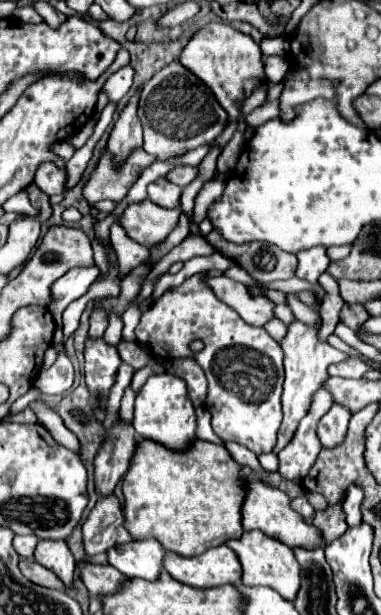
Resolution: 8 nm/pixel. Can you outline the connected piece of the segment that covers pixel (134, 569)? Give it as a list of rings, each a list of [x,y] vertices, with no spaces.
[[[148,538],[112,548],[108,552],[108,562],[128,578],[156,580],[164,568],[164,556],[164,546],[160,546],[160,542],[156,542],[154,538]]]

